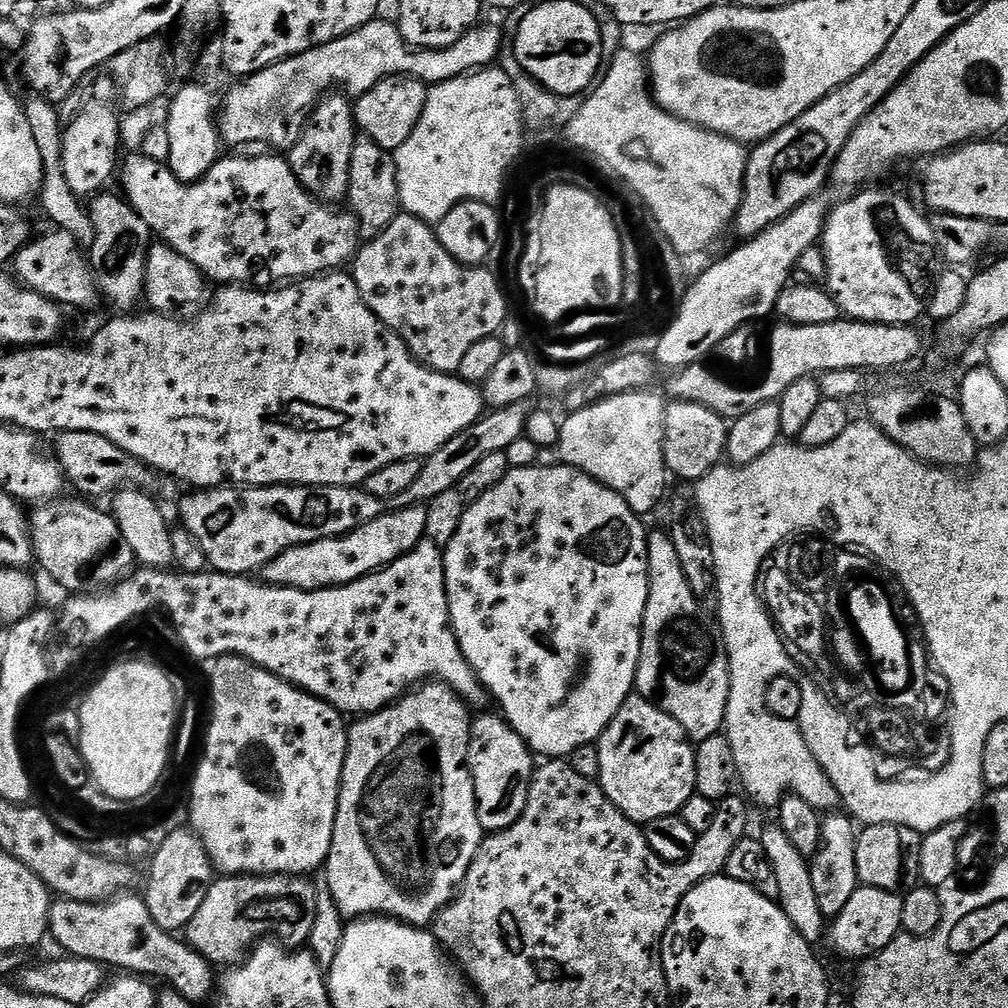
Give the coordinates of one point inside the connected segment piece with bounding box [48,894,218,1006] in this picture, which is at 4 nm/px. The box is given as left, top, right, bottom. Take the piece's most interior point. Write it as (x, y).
(119, 933)

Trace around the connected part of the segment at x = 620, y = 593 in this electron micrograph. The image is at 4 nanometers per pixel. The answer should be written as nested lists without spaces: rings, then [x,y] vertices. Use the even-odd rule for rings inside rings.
[[[567,466],[540,467],[509,468],[506,478],[502,478],[494,490],[486,490],[482,498],[469,503],[462,526],[458,526],[458,534],[454,534],[448,547],[443,549],[446,594],[452,633],[458,638],[458,646],[466,662],[476,671],[484,691],[495,703],[496,700],[500,703],[499,711],[508,725],[526,741],[537,757],[568,758],[584,744],[596,744],[599,741],[614,714],[618,714],[622,702],[633,695],[636,687],[640,631],[648,601],[648,532],[644,528],[645,521],[630,510],[628,503],[617,492],[602,486],[585,472],[577,472]]]

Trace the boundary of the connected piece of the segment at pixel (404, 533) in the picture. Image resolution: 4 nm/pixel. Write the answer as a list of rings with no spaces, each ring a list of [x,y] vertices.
[[[417,506],[414,508],[402,508],[399,510],[385,511],[384,515],[374,518],[366,526],[356,528],[346,536],[331,536],[318,542],[310,542],[302,546],[294,546],[278,558],[274,558],[265,568],[262,569],[262,580],[266,584],[274,584],[281,588],[339,588],[341,584],[352,584],[356,580],[362,579],[370,572],[377,572],[387,564],[393,564],[398,558],[402,558],[414,546],[418,546],[420,541],[425,539],[426,530],[426,507]]]

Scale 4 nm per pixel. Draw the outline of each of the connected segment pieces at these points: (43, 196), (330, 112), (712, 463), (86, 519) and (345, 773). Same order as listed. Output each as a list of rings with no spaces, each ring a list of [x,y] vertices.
[[[29,95],[29,100],[23,101],[26,122],[30,122],[30,130],[34,133],[34,142],[38,146],[38,154],[42,154],[44,167],[44,185],[40,187],[38,204],[44,207],[44,212],[53,220],[55,227],[61,232],[70,234],[81,249],[91,249],[94,242],[92,222],[88,219],[85,205],[70,190],[66,182],[66,174],[62,166],[62,142],[64,141],[64,128],[60,121],[60,113],[43,96]]]
[[[344,94],[325,96],[312,111],[312,116],[308,119],[308,125],[304,127],[300,141],[290,149],[286,156],[297,182],[317,201],[343,201],[348,195],[350,154],[354,150],[357,139],[356,117],[349,97]]]
[[[672,400],[664,409],[664,464],[680,480],[695,482],[725,459],[730,424],[714,410],[698,402]]]
[[[57,498],[33,507],[30,512],[30,531],[32,533],[32,551],[35,559],[40,560],[48,576],[56,584],[61,584],[68,594],[95,594],[103,592],[124,579],[134,568],[134,557],[122,530],[118,530],[116,519],[107,511],[95,508],[95,503],[83,499],[64,500]]]
[[[424,682],[401,696],[396,703],[389,704],[380,712],[370,712],[359,717],[349,727],[348,753],[342,770],[332,845],[328,860],[322,869],[323,876],[330,882],[330,894],[334,894],[334,902],[338,910],[349,921],[370,916],[387,916],[388,919],[400,920],[403,924],[428,926],[460,891],[460,885],[463,884],[470,866],[476,860],[480,844],[486,835],[476,813],[474,782],[468,769],[468,739],[472,722],[473,717],[470,715],[468,705],[453,688],[439,682]]]

